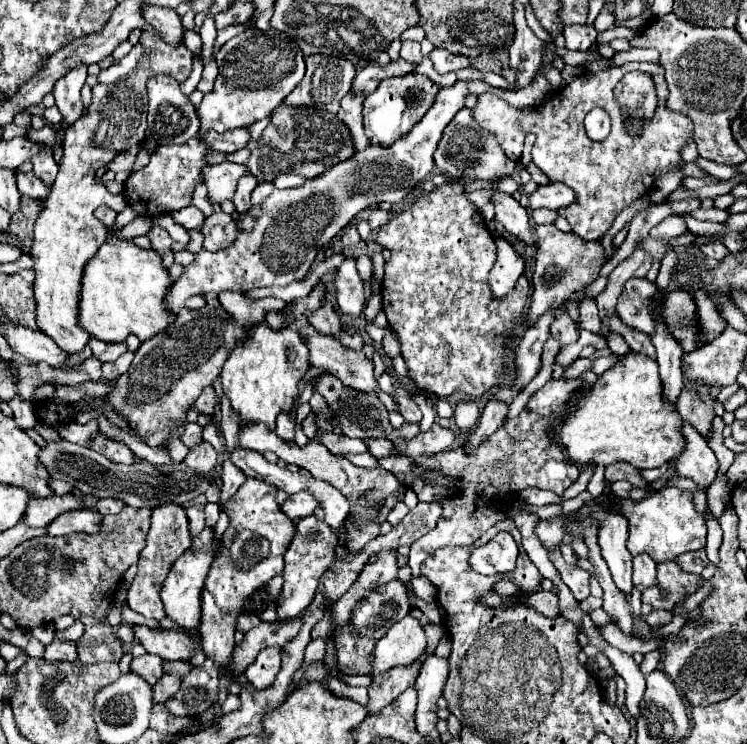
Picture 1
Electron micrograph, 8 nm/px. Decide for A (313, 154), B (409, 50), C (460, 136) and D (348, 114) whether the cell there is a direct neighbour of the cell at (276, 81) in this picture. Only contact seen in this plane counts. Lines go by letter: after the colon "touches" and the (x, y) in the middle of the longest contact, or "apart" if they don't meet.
A: touches (275, 107)
B: apart
C: apart
D: apart

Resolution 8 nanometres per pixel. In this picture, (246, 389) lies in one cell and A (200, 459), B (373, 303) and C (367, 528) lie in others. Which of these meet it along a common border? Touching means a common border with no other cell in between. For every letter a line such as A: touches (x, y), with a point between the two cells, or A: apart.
A: apart
B: apart
C: touches (258, 424)

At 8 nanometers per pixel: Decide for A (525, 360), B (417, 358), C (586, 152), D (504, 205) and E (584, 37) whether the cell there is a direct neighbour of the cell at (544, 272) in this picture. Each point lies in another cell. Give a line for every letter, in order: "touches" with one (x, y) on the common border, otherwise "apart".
A: touches (542, 316)
B: touches (529, 299)
C: touches (584, 237)
D: touches (532, 236)
E: apart

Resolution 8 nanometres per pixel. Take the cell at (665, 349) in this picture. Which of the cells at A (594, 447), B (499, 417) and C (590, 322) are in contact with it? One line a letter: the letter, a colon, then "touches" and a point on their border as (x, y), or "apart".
A: touches (662, 383)
B: apart
C: apart

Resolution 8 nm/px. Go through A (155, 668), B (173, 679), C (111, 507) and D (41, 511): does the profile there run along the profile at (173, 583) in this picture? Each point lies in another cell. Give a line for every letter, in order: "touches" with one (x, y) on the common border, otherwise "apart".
A: apart
B: apart
C: apart
D: apart

